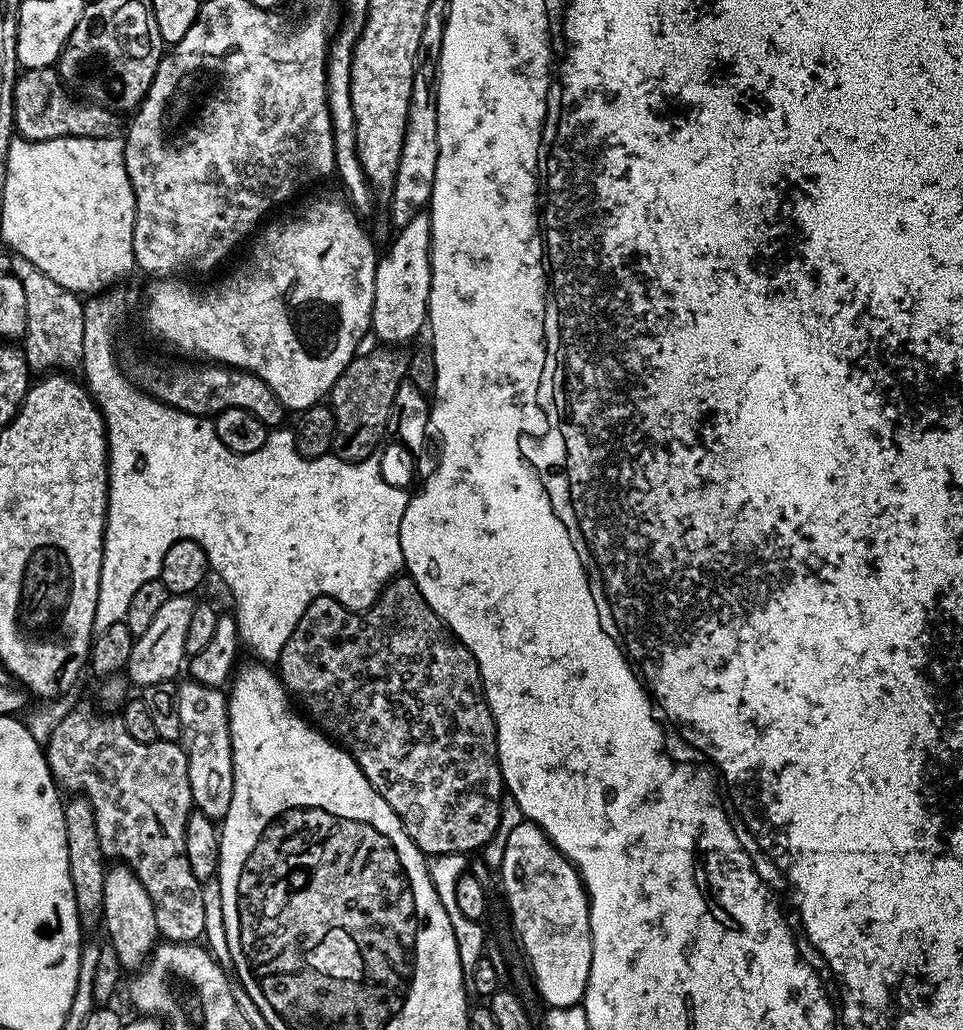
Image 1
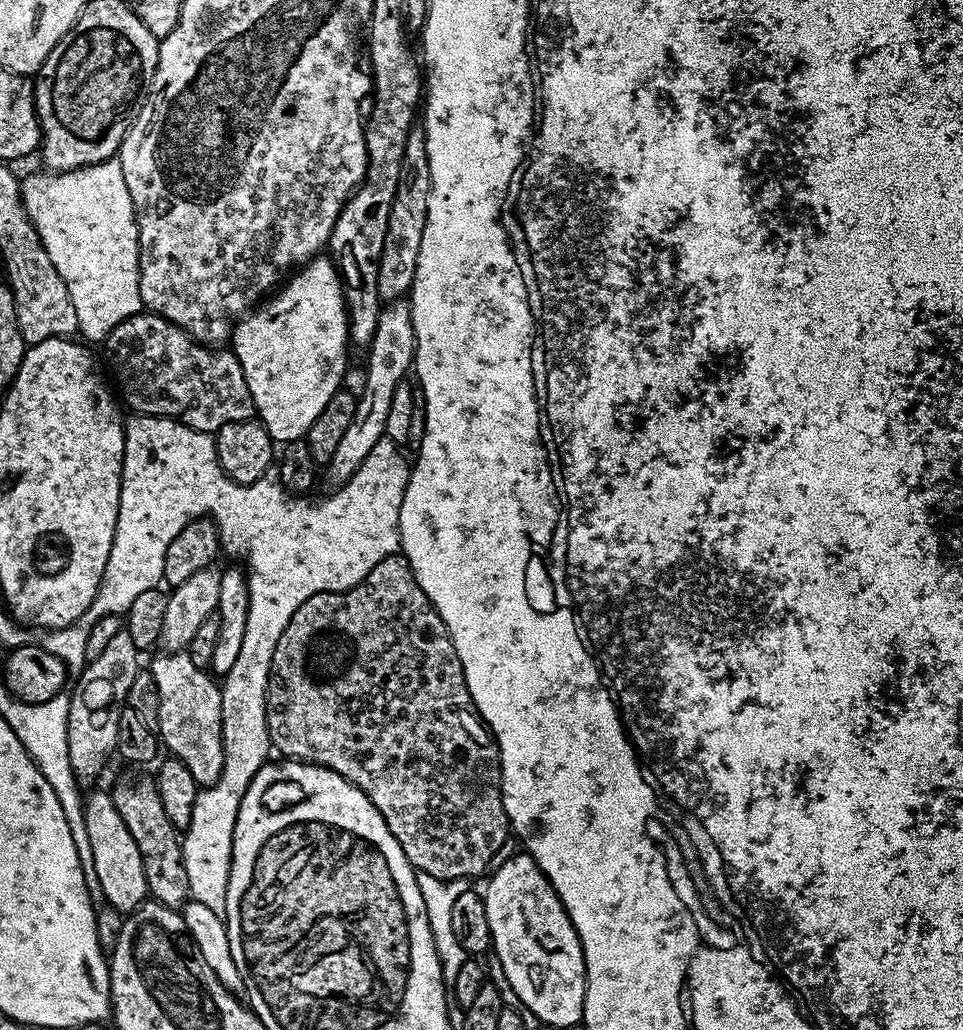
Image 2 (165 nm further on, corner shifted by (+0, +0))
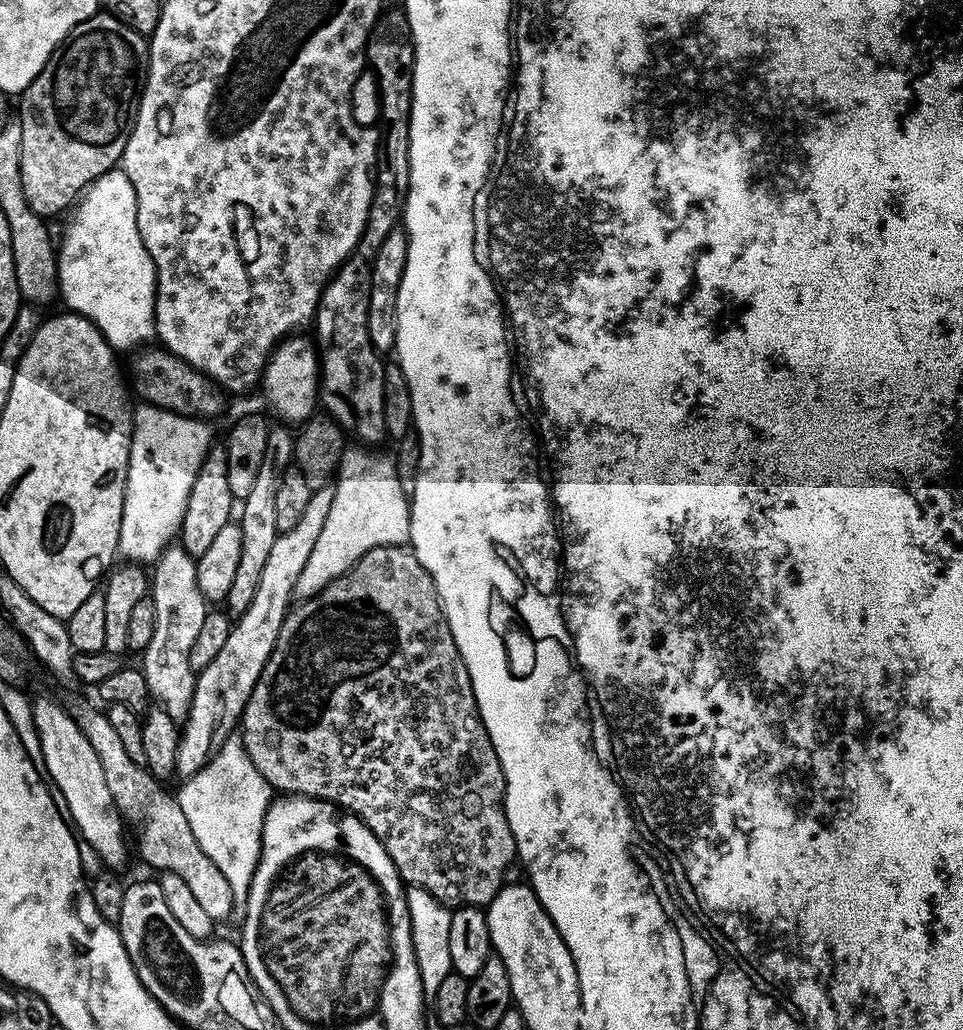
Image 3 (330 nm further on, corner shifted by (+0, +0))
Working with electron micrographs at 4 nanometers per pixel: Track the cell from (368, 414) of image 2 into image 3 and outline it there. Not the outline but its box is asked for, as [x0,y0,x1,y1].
[174,487,332,778]

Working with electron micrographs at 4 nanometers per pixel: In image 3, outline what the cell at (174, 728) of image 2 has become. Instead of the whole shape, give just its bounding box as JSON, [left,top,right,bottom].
[142,546,210,722]

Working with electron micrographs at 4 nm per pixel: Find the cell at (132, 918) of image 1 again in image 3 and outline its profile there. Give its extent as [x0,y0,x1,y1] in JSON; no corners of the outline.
[32,696,128,870]

